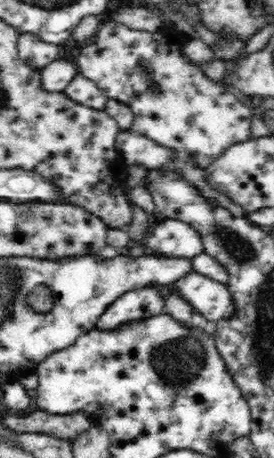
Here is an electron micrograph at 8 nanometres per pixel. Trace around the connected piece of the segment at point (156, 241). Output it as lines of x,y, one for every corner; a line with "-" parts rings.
164,219
143,233
141,244
155,255
192,259
204,252
200,234
185,221

